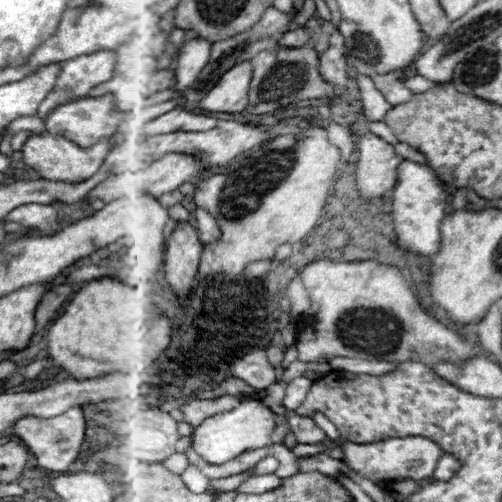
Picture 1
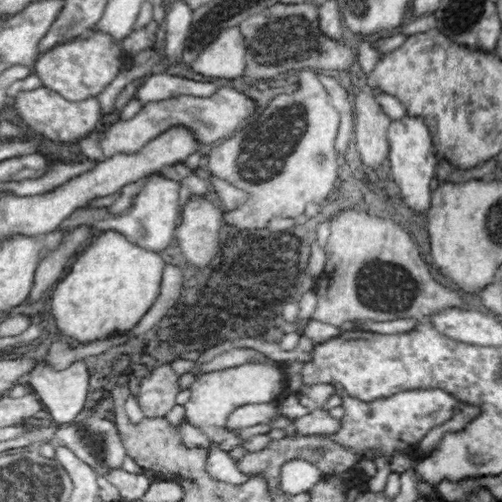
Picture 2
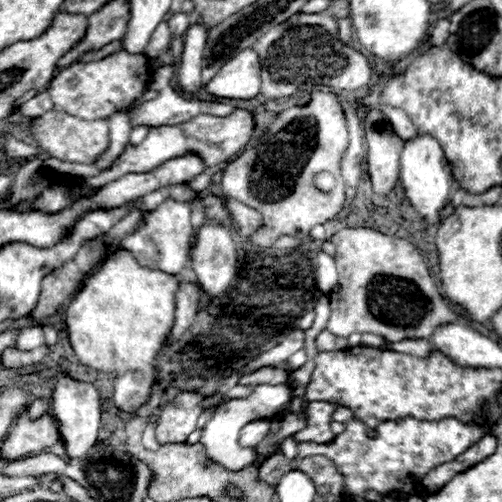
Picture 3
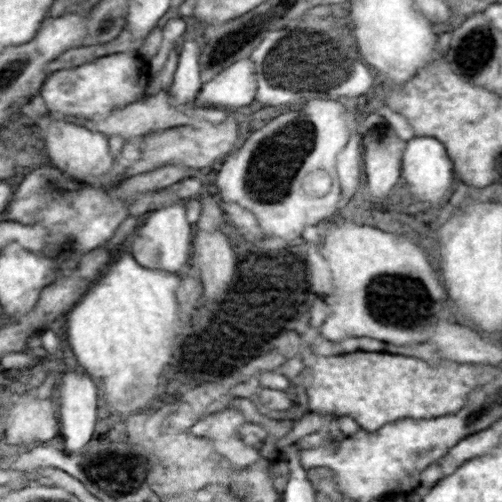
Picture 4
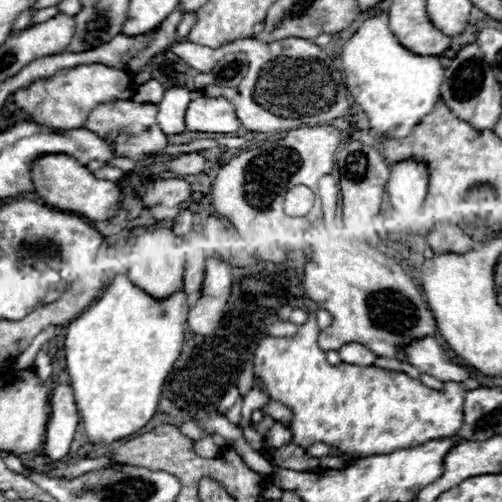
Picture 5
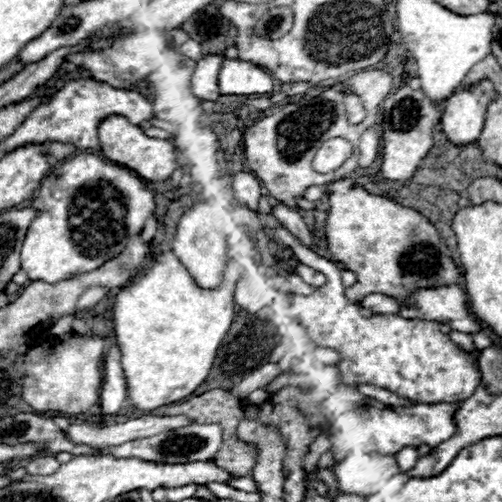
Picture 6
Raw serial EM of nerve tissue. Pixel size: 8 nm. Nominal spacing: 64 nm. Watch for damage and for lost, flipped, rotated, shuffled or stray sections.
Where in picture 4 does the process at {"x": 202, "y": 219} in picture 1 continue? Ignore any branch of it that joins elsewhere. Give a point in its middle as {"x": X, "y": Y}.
{"x": 248, "y": 228}

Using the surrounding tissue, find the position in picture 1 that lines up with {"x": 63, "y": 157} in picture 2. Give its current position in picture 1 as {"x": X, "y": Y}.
{"x": 70, "y": 204}

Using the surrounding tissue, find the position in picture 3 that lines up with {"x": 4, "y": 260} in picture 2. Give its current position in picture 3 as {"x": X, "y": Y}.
{"x": 11, "y": 272}

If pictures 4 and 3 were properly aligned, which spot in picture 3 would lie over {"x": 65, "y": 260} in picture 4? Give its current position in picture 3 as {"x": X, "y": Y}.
{"x": 63, "y": 251}

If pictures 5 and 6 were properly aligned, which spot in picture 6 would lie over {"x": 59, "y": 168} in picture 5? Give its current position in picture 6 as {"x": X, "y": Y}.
{"x": 117, "y": 123}

